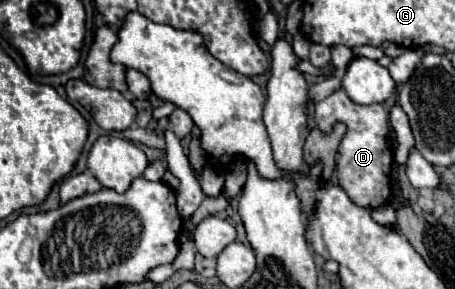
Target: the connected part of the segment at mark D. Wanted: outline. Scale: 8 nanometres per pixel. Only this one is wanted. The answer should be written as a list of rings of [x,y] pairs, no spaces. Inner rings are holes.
[[[339,87],[329,97],[319,101],[315,105],[315,119],[317,127],[321,131],[331,131],[333,123],[343,121],[347,125],[347,133],[343,141],[339,143],[339,161],[337,161],[337,175],[339,185],[347,191],[347,195],[361,207],[383,207],[391,201],[391,179],[385,171],[385,165],[389,161],[389,155],[385,155],[387,149],[387,135],[389,135],[389,113],[383,109],[383,105],[359,105],[353,103],[345,89]]]

